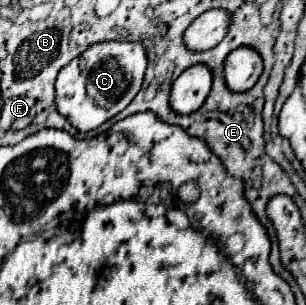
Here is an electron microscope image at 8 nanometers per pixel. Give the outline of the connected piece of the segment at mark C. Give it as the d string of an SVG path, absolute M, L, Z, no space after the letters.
M103 41L91 45L87 51L65 65L55 83L55 105L57 111L77 129L91 131L123 111L137 91L141 89L147 67L147 53L141 43Z

